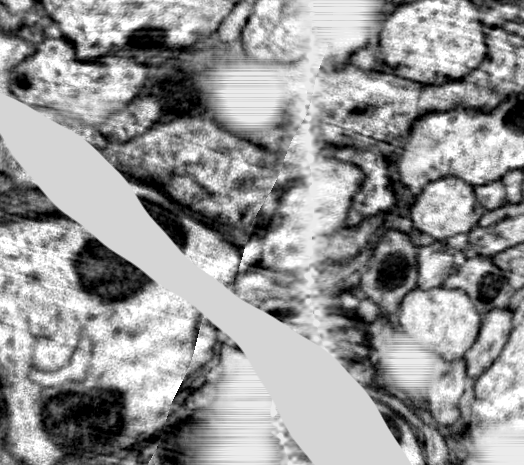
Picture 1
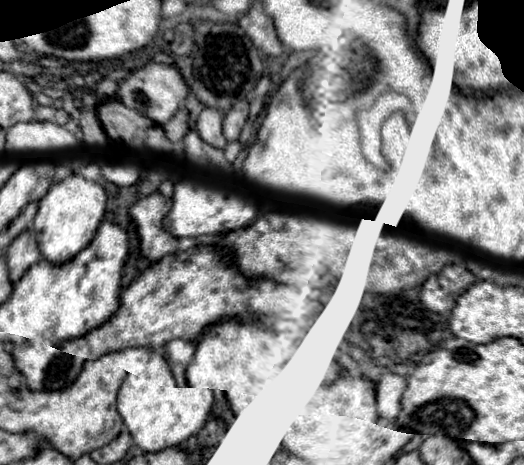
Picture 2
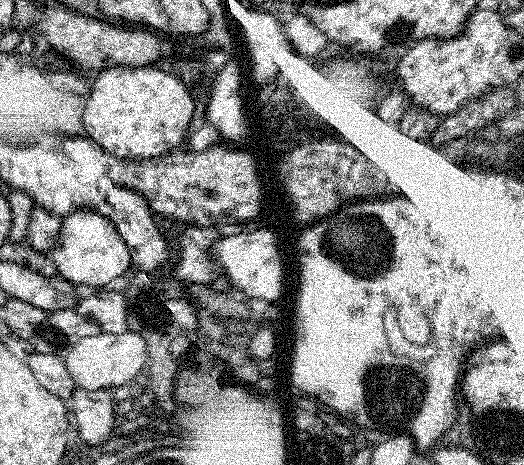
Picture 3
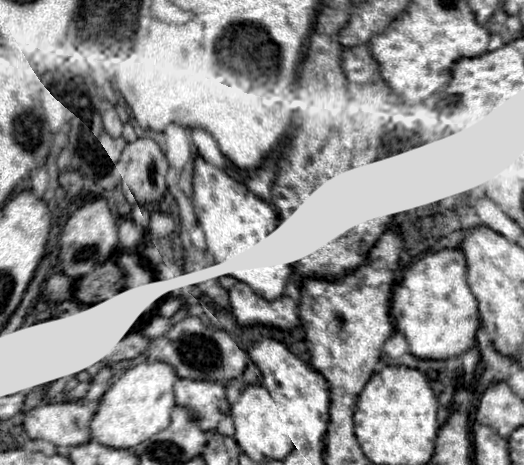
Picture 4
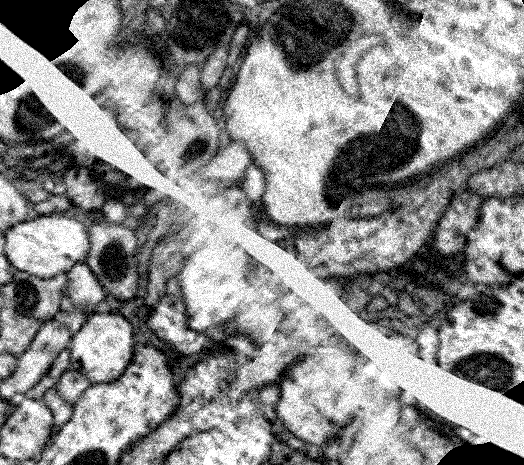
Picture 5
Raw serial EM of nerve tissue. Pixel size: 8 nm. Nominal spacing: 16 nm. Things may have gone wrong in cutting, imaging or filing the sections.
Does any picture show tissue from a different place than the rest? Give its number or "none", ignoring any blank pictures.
none

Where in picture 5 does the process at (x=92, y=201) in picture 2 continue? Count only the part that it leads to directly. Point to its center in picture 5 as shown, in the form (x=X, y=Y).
(x=101, y=348)

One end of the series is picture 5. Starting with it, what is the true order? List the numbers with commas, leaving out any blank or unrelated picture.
5, 1, 4, 3, 2

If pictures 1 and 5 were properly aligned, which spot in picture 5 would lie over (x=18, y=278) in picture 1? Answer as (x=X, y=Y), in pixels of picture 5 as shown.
(x=459, y=74)

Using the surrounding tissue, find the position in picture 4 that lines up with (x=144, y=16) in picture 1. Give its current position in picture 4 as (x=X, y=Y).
(x=471, y=105)

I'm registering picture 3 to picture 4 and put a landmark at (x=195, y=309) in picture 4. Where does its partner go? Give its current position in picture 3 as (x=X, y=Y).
(x=214, y=349)

